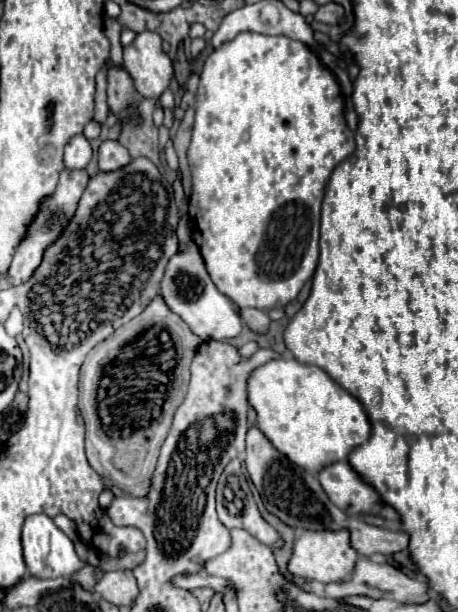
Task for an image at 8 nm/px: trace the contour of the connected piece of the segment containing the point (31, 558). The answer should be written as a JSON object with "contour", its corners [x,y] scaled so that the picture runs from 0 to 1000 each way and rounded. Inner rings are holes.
{"contour":[[[72,840],[59,843],[46,866],[46,892],[50,892],[50,912],[63,938],[81,944],[129,944],[129,941],[155,941],[164,931],[181,928],[186,922],[172,915],[159,886],[120,859],[116,850],[98,840]]]}

